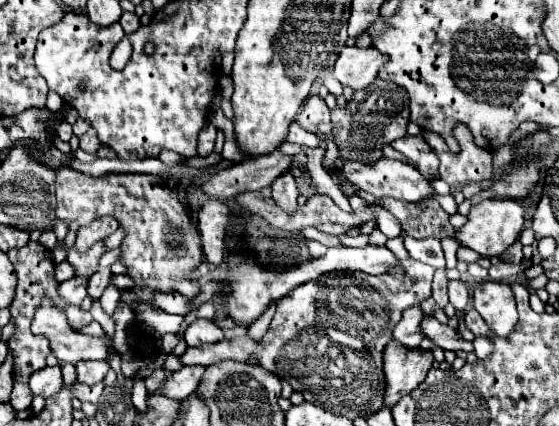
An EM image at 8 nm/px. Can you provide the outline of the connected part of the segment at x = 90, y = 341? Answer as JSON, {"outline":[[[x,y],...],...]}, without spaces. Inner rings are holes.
{"outline":[[[43,299],[41,307],[37,309],[31,331],[33,335],[45,335],[51,341],[51,351],[59,363],[77,365],[79,361],[107,357],[105,343],[85,333],[73,331],[67,325],[65,315],[53,313],[53,305],[49,299]]]}

